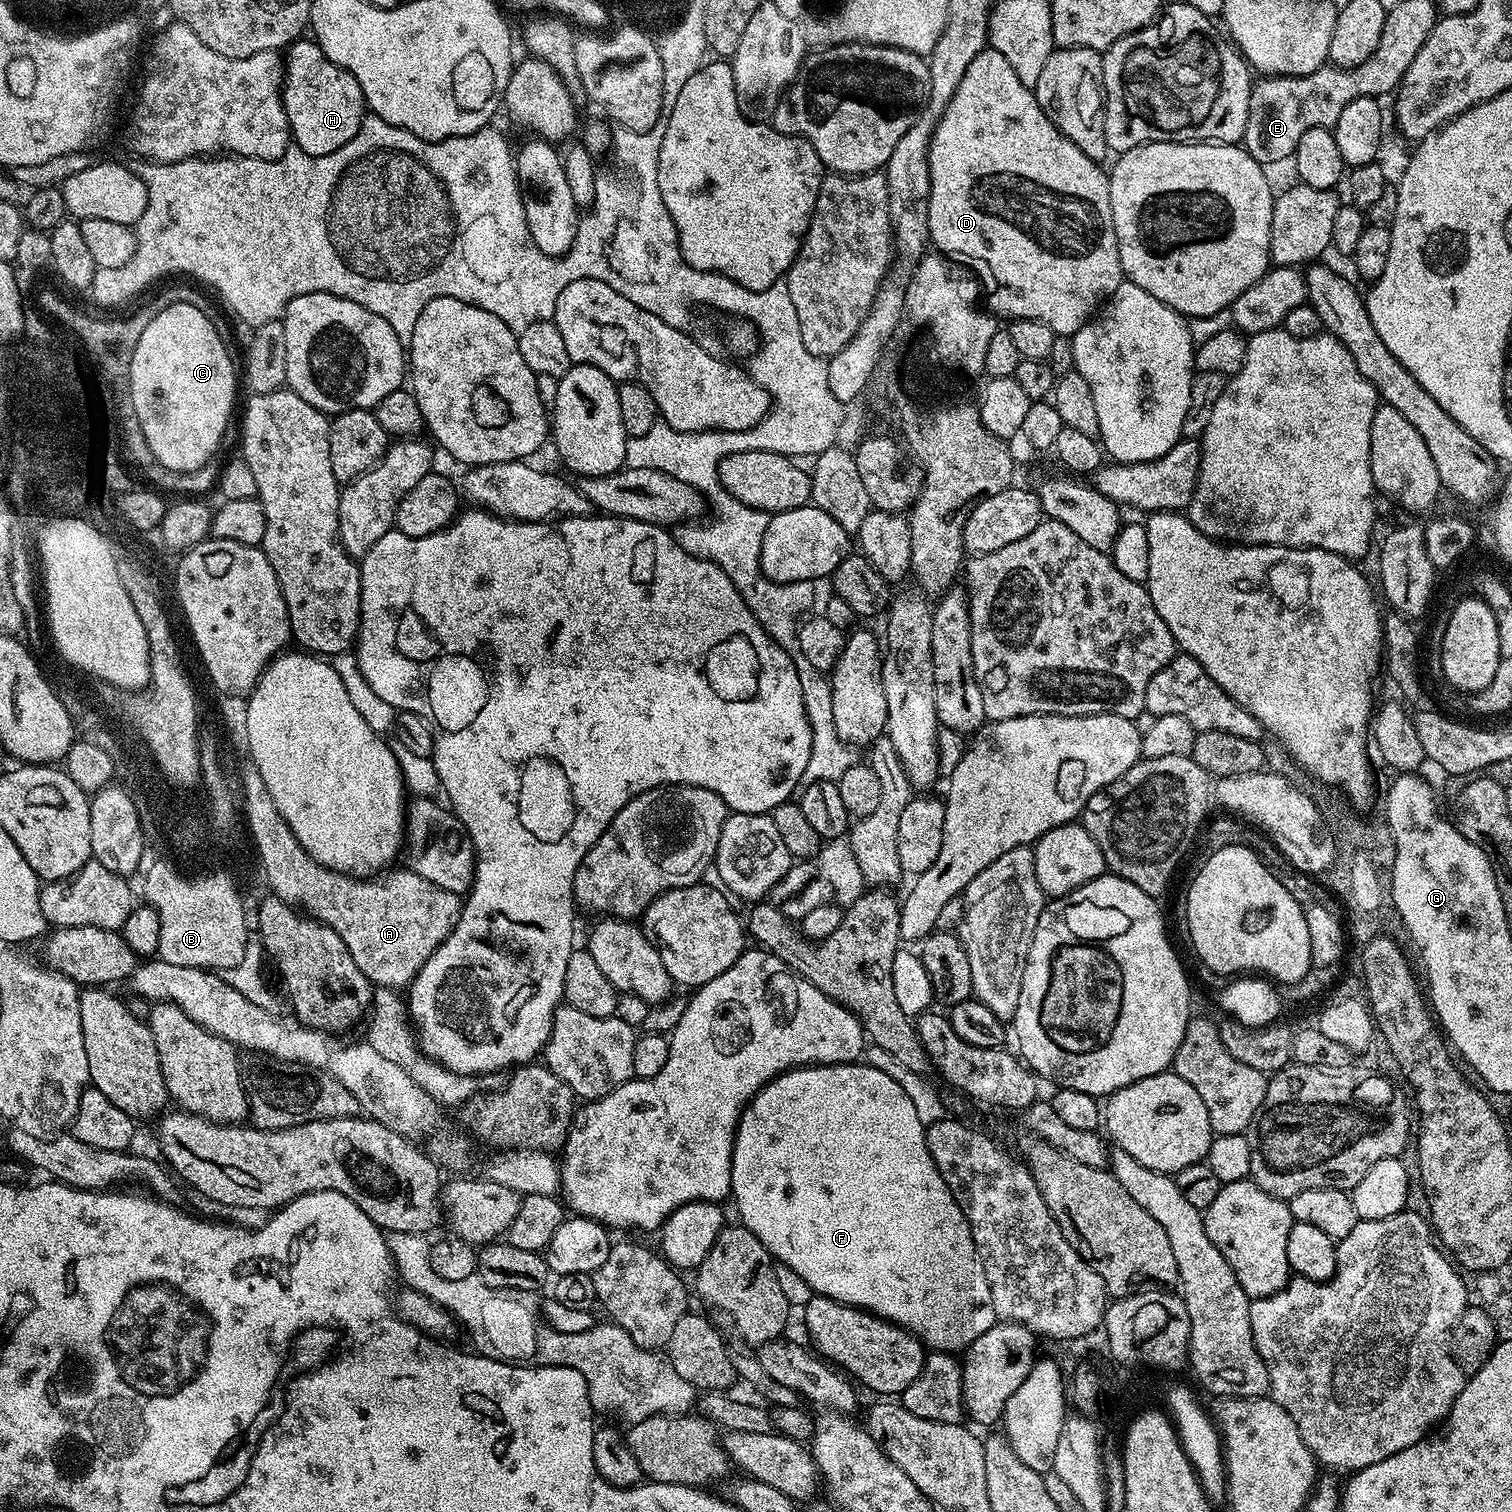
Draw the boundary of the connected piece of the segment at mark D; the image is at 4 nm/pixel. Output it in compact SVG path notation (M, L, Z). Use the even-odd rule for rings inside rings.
M985 46L978 54L978 58L974 58L974 62L966 66L962 82L958 82L958 90L954 90L954 96L950 98L946 110L936 123L936 129L932 132L928 161L930 162L928 239L931 247L948 258L961 256L964 260L977 260L988 271L988 276L992 279L992 285L988 288L989 313L997 317L1008 316L1007 318L1012 320L1046 322L1057 336L1070 338L1083 324L1092 319L1097 309L1112 297L1114 290L1118 290L1118 286L1126 279L1118 254L1118 238L1114 234L1108 172L1100 169L1101 165L1097 161L1082 154L1082 150L1078 150L1078 146L1074 146L1070 138L1063 136L1052 125L1050 118L1046 118L1042 106L1038 106L1035 91L1027 88L1018 79L1018 74L1014 74L1010 62L1006 62L1006 58L998 54L998 50Z

